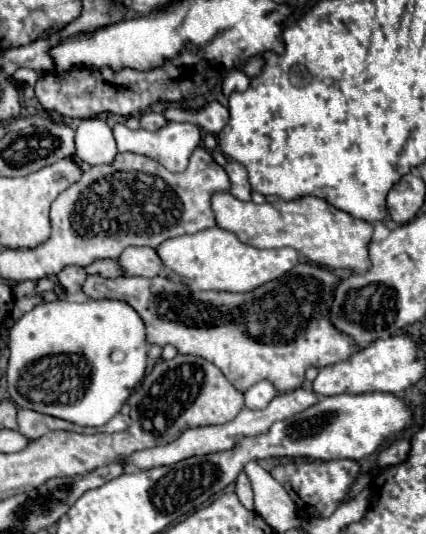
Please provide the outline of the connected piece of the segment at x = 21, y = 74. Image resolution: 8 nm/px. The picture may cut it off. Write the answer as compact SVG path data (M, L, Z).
M18 69L16 71L18 85L34 85L38 79L40 79L40 73L34 69Z

